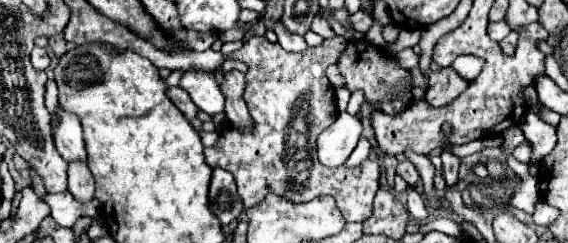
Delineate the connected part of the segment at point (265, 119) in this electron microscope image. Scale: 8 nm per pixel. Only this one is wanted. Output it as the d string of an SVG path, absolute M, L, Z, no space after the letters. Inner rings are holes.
M254 35L243 43L241 59L249 67L243 99L249 107L251 131L241 131L241 129L235 129L233 123L225 123L219 133L219 141L213 147L205 149L205 157L213 169L221 167L221 169L233 173L245 207L253 207L253 205L261 203L269 193L285 197L291 203L305 203L319 195L331 195L331 197L335 197L337 207L343 213L345 221L363 223L371 215L371 203L379 189L379 175L381 175L379 163L365 159L357 167L329 169L329 167L323 167L317 159L317 137L323 129L333 125L333 121L337 119L337 105L333 99L335 89L325 77L325 69L331 63L337 63L339 55L343 53L341 49L347 47L345 43L347 41L343 37L331 37L331 39L325 39L323 45L309 47L307 51L303 51L299 55L291 55L289 51L283 51L283 47L269 42L265 36Z

